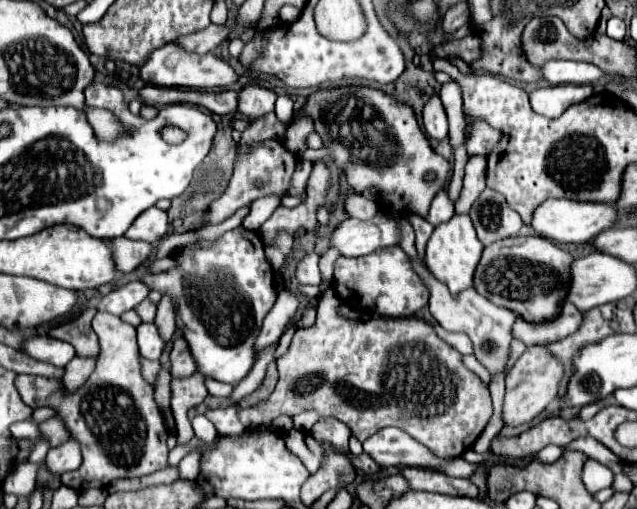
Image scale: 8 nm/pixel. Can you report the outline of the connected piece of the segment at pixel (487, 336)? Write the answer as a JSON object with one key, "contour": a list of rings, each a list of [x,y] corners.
{"contour":[[[403,218],[401,220],[403,228],[401,228],[401,242],[399,246],[413,258],[413,266],[419,272],[419,276],[423,278],[423,282],[429,286],[431,290],[431,298],[429,298],[429,312],[433,314],[433,318],[449,332],[465,332],[471,342],[475,344],[475,358],[489,370],[489,374],[497,376],[501,372],[505,372],[509,356],[511,356],[511,324],[515,324],[517,314],[503,308],[503,306],[495,306],[493,302],[487,302],[487,298],[483,298],[481,294],[477,294],[475,288],[465,290],[463,294],[459,294],[457,298],[453,298],[447,290],[447,286],[443,286],[441,282],[437,282],[427,268],[423,268],[419,264],[417,252],[415,252],[415,232],[411,228],[411,224]]]}

